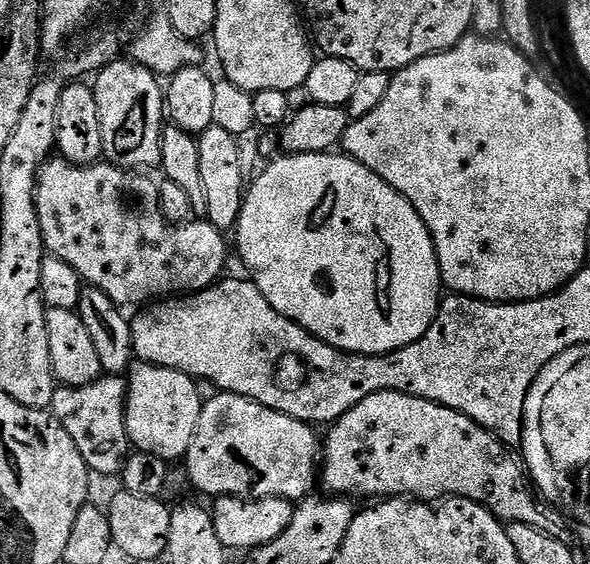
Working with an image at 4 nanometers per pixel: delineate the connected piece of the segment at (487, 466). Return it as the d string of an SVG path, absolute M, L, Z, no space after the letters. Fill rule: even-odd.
M380 391L356 403L356 407L333 422L329 429L330 434L324 437L320 449L320 485L326 488L323 490L327 494L347 499L404 497L431 503L444 497L463 497L480 503L497 521L511 525L524 523L537 529L546 529L548 525L553 537L567 536L560 514L552 514L550 525L546 523L547 506L536 496L525 464L515 454L514 458L489 429L468 419L468 415L460 415L460 411L452 411L428 399L396 391Z

